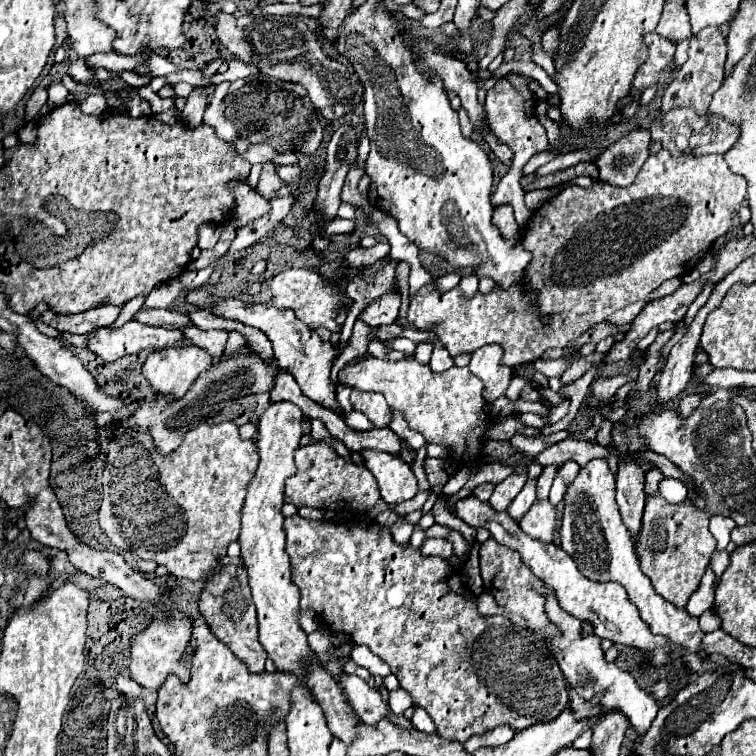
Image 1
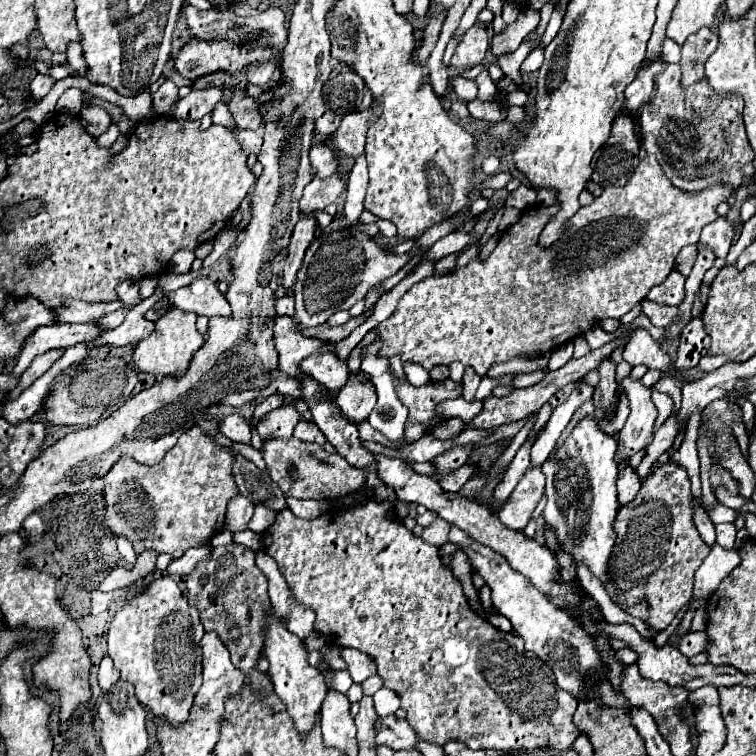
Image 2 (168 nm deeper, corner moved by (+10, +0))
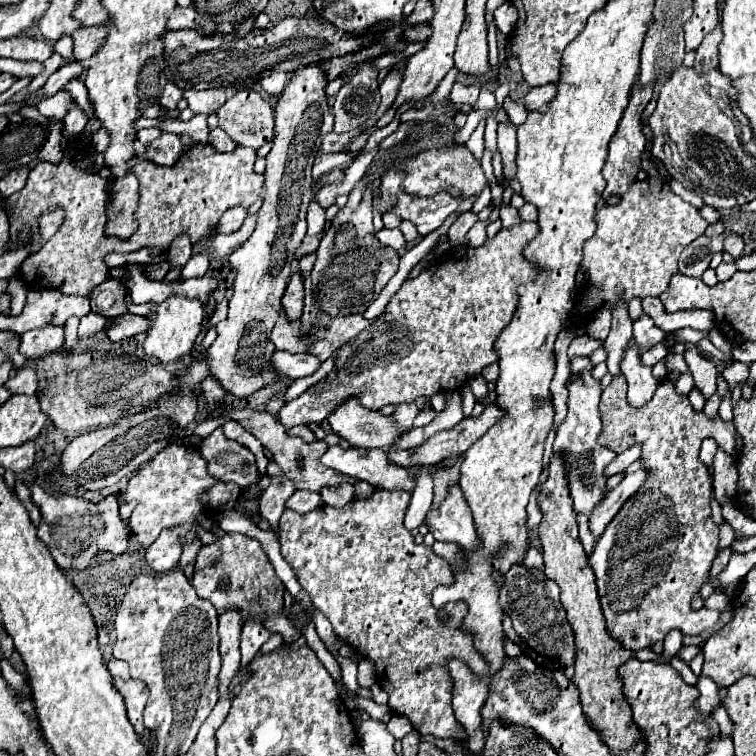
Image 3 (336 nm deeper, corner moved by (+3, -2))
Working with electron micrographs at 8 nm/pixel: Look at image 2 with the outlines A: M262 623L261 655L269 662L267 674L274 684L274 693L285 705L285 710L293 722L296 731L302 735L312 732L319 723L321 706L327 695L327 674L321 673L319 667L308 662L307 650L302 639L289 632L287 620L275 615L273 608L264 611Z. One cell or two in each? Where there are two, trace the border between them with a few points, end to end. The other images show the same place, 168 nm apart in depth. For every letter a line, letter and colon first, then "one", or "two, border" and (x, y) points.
A: one

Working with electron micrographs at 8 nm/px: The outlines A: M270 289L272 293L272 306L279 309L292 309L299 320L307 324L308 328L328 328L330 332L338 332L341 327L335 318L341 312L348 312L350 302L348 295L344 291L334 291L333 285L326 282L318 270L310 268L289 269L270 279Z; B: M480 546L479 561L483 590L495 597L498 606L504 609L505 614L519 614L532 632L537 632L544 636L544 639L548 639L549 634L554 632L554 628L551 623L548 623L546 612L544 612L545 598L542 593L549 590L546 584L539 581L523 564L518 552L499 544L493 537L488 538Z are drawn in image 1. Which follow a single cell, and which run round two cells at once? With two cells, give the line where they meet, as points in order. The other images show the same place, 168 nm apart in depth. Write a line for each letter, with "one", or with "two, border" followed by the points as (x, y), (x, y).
A: one
B: one

